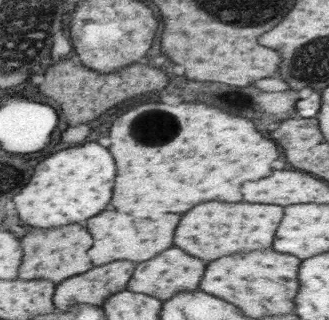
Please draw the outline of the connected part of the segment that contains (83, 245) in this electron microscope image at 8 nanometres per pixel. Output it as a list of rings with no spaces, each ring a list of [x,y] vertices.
[[[65,225],[43,229],[32,227],[22,241],[22,265],[18,272],[21,279],[49,279],[56,285],[66,279],[79,275],[94,268],[87,251],[91,251],[93,239],[89,231],[81,225]]]

